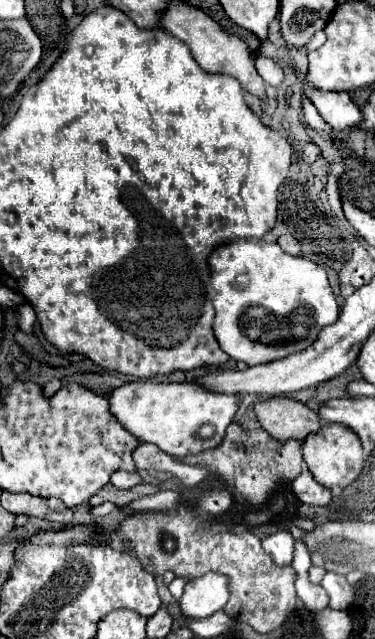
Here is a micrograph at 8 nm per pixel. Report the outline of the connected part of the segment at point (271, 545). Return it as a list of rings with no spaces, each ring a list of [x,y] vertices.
[[[278,530],[262,540],[262,548],[266,550],[266,554],[280,566],[286,566],[292,562],[292,544],[294,544],[294,538],[286,530]]]

